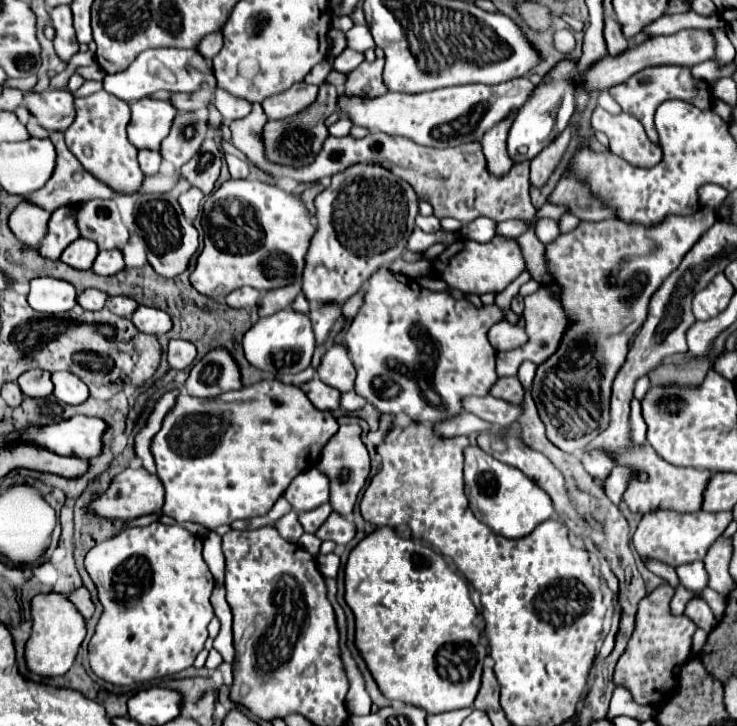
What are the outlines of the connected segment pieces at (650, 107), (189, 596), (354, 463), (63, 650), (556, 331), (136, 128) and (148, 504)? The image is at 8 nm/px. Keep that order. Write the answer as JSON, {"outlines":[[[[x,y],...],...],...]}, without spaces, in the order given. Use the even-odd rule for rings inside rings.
{"outlines":[[[[651,66],[651,68],[645,68],[637,74],[633,74],[631,78],[627,78],[625,82],[609,88],[609,94],[623,108],[623,112],[633,114],[643,124],[643,128],[645,128],[649,140],[653,140],[653,144],[659,144],[657,130],[653,124],[653,114],[655,114],[659,104],[663,104],[665,100],[671,100],[671,98],[679,98],[679,100],[695,104],[701,110],[711,110],[711,98],[713,98],[711,86],[705,80],[693,78],[691,70],[685,66]]],[[[153,522],[145,528],[129,528],[121,534],[99,542],[85,556],[85,568],[97,586],[97,598],[103,606],[95,634],[89,642],[89,666],[105,682],[113,686],[129,686],[163,678],[189,668],[207,640],[207,624],[213,618],[209,602],[213,576],[201,556],[201,540],[183,526],[163,526]]],[[[357,424],[341,426],[337,434],[327,442],[327,446],[321,452],[319,462],[315,464],[317,470],[321,470],[329,478],[329,502],[333,510],[337,510],[341,516],[349,516],[353,512],[357,494],[365,486],[367,474],[369,474],[369,452],[365,444],[361,442],[361,428]]],[[[39,594],[31,602],[33,628],[25,644],[27,670],[39,678],[63,676],[77,656],[77,650],[85,638],[85,620],[77,614],[77,608],[61,594]]],[[[541,284],[537,292],[525,296],[525,310],[523,310],[523,318],[525,318],[525,330],[529,336],[529,342],[515,348],[515,350],[507,350],[507,352],[499,352],[497,354],[497,376],[515,376],[517,368],[523,360],[531,360],[537,366],[541,362],[545,362],[549,356],[553,356],[557,352],[557,346],[563,340],[563,334],[567,332],[567,328],[571,326],[571,318],[565,312],[561,298],[555,298],[549,284]]],[[[143,98],[131,106],[131,122],[127,126],[129,142],[135,148],[159,150],[161,140],[169,134],[177,110],[171,102]]],[[[137,468],[137,470],[123,470],[119,472],[109,488],[95,496],[89,504],[87,504],[87,512],[97,516],[97,518],[105,518],[105,520],[133,520],[145,514],[161,514],[163,508],[163,486],[161,480],[153,474],[149,474],[145,468]]]]}

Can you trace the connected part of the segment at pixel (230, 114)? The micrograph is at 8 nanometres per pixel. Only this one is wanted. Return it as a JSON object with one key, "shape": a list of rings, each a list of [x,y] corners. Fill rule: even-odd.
{"shape":[[[217,90],[215,92],[215,102],[213,104],[221,112],[225,124],[231,124],[233,120],[245,118],[251,112],[251,104],[249,102],[245,102],[241,98],[233,98],[231,94],[225,94],[225,90]]]}

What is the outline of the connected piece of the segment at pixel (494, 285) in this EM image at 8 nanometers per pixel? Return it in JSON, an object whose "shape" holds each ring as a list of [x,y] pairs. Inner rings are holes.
{"shape":[[[495,236],[491,242],[479,244],[467,238],[463,240],[459,238],[449,248],[451,250],[445,250],[439,258],[433,260],[433,268],[435,268],[435,274],[441,276],[451,288],[457,288],[461,292],[469,292],[477,296],[487,292],[499,294],[525,270],[525,262],[521,258],[521,250],[515,240]]]}

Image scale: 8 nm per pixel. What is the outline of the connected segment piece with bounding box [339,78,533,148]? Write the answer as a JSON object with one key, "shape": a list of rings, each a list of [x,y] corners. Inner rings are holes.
{"shape":[[[515,78],[509,82],[501,82],[497,86],[487,84],[467,84],[467,86],[451,86],[425,94],[397,94],[387,92],[375,100],[363,98],[347,98],[341,96],[339,108],[357,124],[369,130],[381,130],[385,134],[397,134],[413,138],[423,146],[459,146],[465,142],[481,140],[483,134],[493,128],[509,110],[521,108],[525,98],[533,92],[533,82],[527,78]]]}

